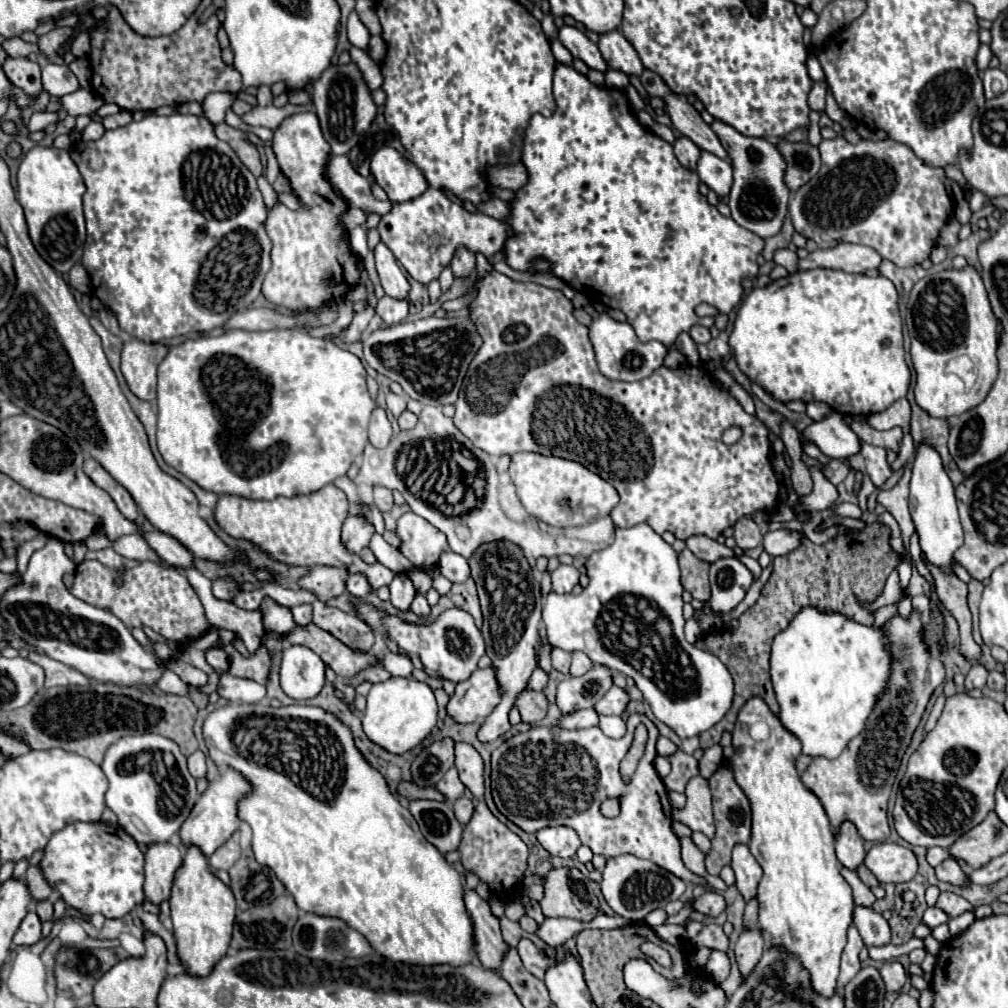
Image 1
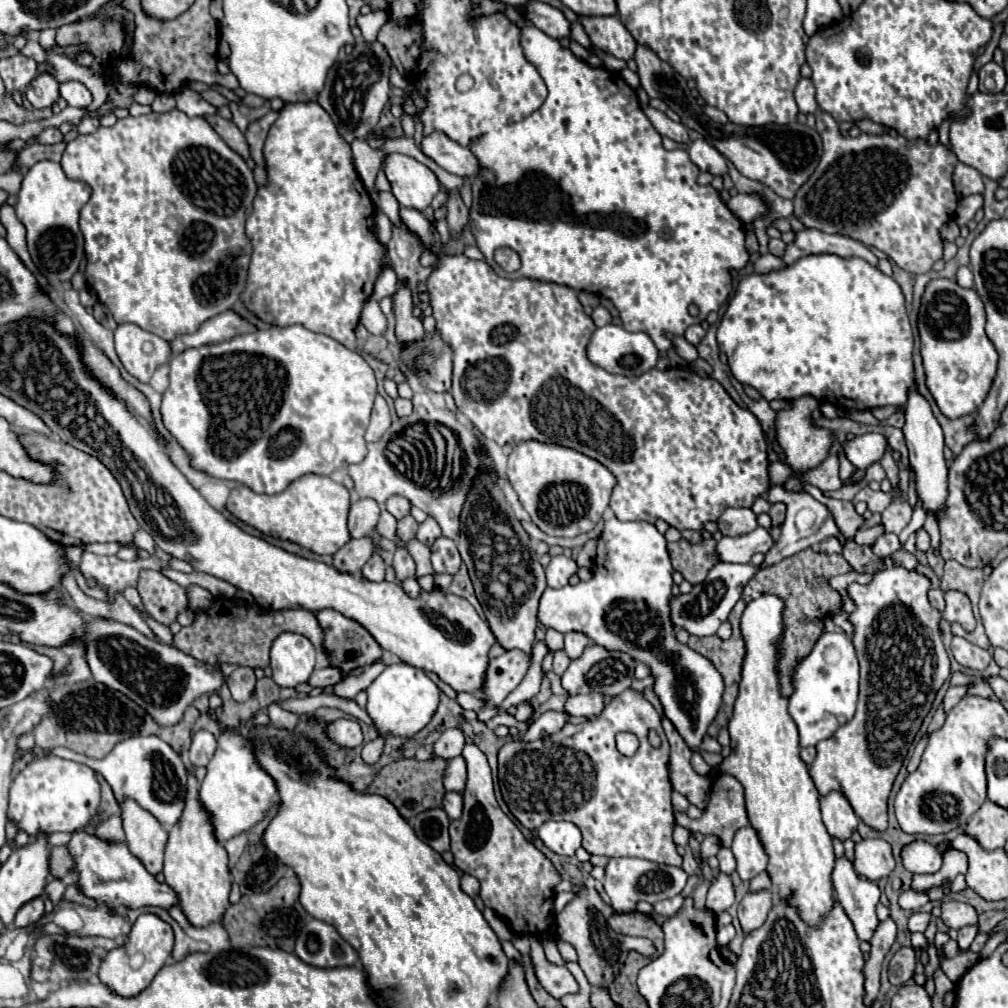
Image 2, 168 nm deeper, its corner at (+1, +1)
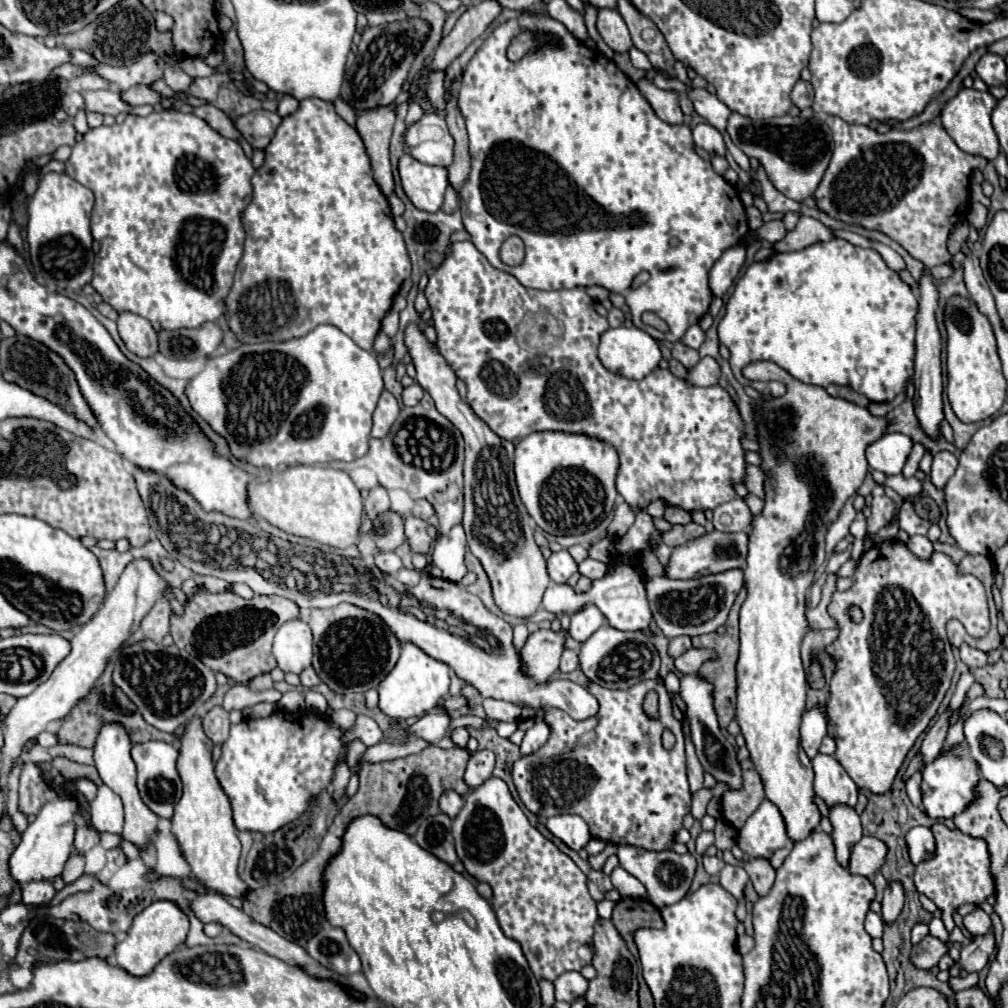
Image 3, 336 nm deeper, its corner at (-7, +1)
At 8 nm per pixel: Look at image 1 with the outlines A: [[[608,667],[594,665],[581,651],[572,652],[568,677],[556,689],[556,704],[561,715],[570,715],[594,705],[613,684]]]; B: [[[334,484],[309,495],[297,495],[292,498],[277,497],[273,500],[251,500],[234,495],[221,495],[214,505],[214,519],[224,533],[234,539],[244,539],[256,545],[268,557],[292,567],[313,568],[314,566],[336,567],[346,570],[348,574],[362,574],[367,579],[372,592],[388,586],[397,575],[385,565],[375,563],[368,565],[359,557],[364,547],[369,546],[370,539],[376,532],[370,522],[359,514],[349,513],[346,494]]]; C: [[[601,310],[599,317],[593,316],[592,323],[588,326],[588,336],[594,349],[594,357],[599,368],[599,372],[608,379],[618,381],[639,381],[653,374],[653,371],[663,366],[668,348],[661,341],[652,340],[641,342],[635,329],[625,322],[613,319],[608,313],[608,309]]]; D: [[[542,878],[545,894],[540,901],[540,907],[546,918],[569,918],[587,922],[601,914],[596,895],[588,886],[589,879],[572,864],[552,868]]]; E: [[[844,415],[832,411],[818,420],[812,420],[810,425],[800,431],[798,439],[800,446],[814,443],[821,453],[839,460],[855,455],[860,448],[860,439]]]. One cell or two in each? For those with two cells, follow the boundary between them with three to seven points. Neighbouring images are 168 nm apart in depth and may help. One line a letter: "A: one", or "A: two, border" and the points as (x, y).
A: two, border (594, 665), (579, 676), (568, 676)
B: two, border (349, 513), (342, 523), (339, 538), (347, 551), (358, 555)
C: one
D: one
E: one

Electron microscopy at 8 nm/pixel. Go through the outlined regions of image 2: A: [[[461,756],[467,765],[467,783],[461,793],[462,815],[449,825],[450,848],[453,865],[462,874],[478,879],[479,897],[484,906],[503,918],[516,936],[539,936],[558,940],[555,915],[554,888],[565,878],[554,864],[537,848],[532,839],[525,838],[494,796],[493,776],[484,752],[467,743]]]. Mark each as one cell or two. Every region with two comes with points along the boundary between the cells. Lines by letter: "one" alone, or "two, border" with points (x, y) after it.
A: one

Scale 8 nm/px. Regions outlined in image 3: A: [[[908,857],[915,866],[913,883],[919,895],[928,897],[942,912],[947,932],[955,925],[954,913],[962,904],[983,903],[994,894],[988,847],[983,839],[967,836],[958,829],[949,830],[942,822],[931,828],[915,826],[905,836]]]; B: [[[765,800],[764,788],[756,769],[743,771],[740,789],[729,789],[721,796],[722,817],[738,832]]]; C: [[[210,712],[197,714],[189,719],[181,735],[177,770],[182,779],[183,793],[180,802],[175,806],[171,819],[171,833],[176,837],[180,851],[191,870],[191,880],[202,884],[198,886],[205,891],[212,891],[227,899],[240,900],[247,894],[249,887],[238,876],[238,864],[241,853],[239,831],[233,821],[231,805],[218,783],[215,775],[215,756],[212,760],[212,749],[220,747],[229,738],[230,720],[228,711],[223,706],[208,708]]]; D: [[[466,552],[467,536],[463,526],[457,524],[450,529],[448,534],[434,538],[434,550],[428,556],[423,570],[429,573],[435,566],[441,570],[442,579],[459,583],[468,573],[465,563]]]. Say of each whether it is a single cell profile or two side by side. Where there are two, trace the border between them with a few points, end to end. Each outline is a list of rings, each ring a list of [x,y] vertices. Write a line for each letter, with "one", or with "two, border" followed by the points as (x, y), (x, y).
A: two, border (931, 828), (935, 848), (931, 856), (921, 861), (915, 867)
B: one
C: two, border (201, 716), (200, 725), (202, 731), (214, 747)
D: one

